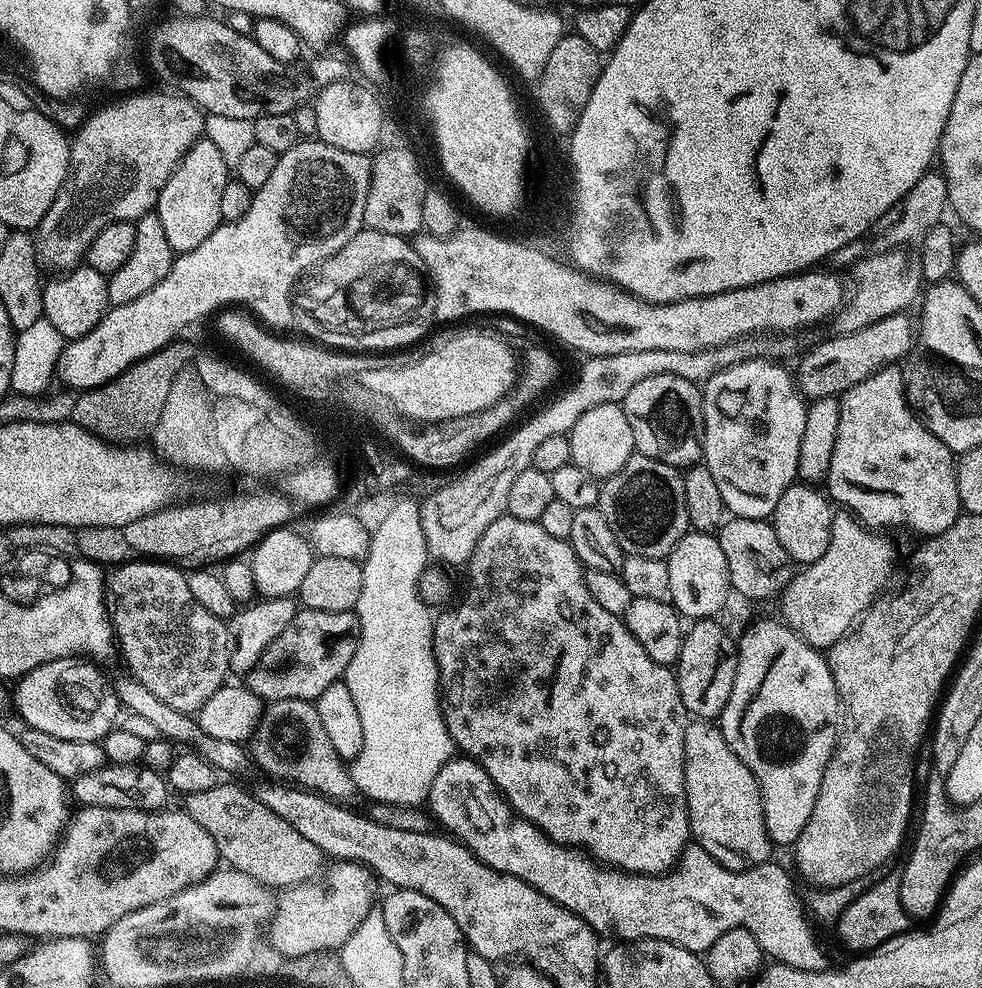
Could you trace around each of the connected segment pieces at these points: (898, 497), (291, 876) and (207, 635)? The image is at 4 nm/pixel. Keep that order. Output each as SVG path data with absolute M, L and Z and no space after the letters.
M895 363L887 364L880 368L870 378L858 382L856 386L845 392L839 397L840 417L838 418L838 438L834 438L834 454L830 454L830 470L826 481L826 492L829 497L841 509L847 510L855 516L861 524L873 530L888 530L891 524L905 524L908 528L913 528L916 532L921 532L921 537L931 538L940 532L945 532L962 514L960 499L958 498L958 486L956 485L956 466L954 463L954 453L943 444L934 434L924 425L924 421L913 412L908 404L908 397L904 395L904 373Z
M218 782L210 786L210 790L201 790L198 794L183 797L182 811L194 818L210 838L214 838L214 846L218 850L220 860L229 869L250 874L258 883L269 888L282 887L283 883L307 877L308 872L316 865L320 851L314 842L306 842L290 822L282 822L274 810L267 808L259 795L239 788L236 782Z
M131 560L117 565L109 573L106 592L110 597L113 635L121 657L124 656L131 670L129 673L174 710L193 715L199 713L211 694L227 681L231 640L227 623L214 617L195 601L194 594L190 593L187 575L176 568L180 569L163 561Z

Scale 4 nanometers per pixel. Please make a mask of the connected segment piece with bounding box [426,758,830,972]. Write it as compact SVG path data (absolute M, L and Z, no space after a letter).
M453 758L445 762L442 770L438 770L438 778L434 778L434 786L430 786L426 804L432 807L431 815L434 818L436 815L444 827L441 829L466 845L483 864L502 874L522 878L522 882L534 886L534 890L546 894L546 898L584 917L598 934L613 928L620 935L617 937L624 942L641 938L669 940L686 950L704 954L710 946L714 946L714 942L718 942L718 938L722 938L722 934L726 934L726 930L745 928L754 934L754 938L758 938L758 946L764 951L765 957L775 963L807 972L822 972L829 967L828 956L820 949L812 933L813 925L805 901L804 904L800 901L787 870L780 864L769 862L759 864L756 868L747 868L744 872L732 872L706 854L700 844L689 842L684 845L674 867L663 874L633 874L615 866L605 866L579 847L552 840L525 816L518 815L500 795L490 774L486 774L484 767L471 758Z

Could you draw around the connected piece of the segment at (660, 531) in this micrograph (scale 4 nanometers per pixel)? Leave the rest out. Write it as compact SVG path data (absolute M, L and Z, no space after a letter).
M633 454L622 470L600 484L598 507L614 538L618 538L618 546L629 556L663 560L690 530L681 469L639 454Z

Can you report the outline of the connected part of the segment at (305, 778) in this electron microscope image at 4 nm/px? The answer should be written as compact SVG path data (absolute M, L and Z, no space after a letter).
M300 699L271 701L260 717L250 746L253 761L273 779L289 782L329 799L346 800L355 791L351 771L340 759L319 721L315 703Z

